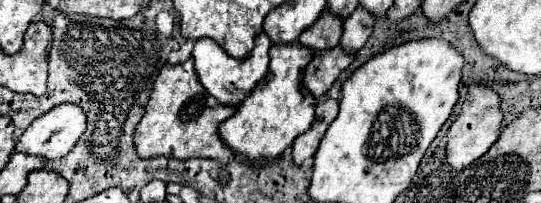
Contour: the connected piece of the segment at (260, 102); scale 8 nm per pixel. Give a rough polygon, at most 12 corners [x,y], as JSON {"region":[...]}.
{"region":[[272,45],[260,85],[220,125],[244,161],[274,161],[314,121],[310,49]]}

